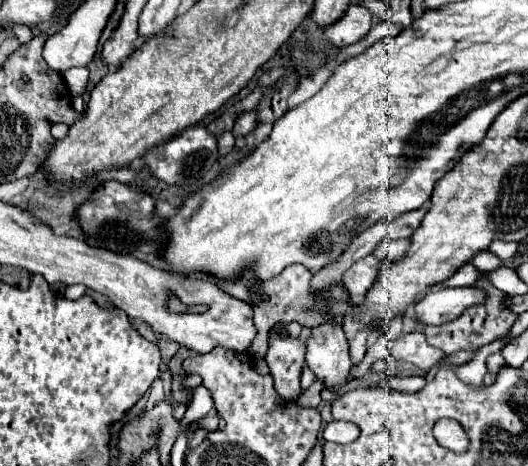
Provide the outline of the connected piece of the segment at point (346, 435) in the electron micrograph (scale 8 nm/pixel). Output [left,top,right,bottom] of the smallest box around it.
[323,420,359,444]

